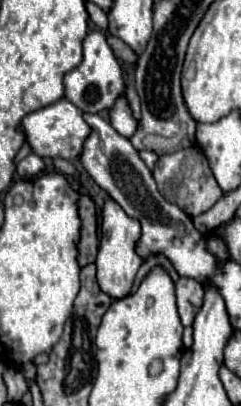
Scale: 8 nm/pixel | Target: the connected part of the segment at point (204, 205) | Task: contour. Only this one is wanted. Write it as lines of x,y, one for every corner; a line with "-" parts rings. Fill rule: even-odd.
178,150
174,154
160,156
160,160
156,162
156,168
154,168
154,178
158,182
158,190
162,192
162,196
168,202
180,206
192,218
210,210
222,198
222,190
210,172
208,160
200,152

